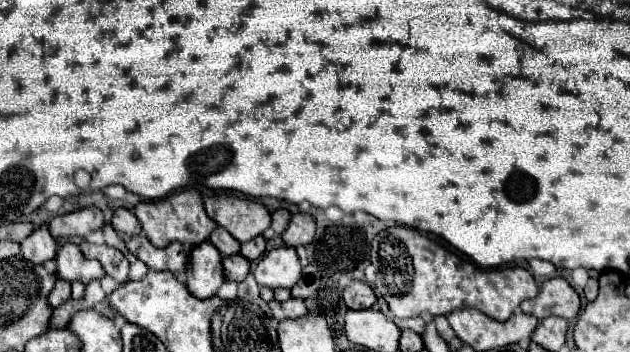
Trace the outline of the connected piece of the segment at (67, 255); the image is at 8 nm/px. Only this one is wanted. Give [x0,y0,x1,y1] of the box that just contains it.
[56,242,106,284]

